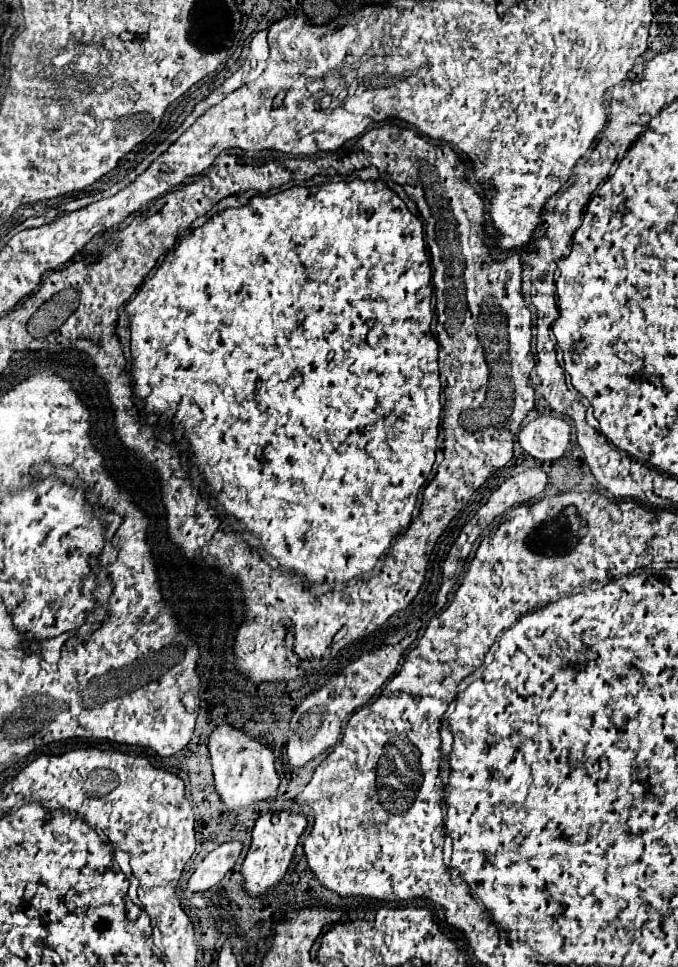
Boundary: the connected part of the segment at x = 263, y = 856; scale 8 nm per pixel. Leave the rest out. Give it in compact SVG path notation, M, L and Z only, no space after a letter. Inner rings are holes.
M282 810L282 812L264 812L256 820L256 826L252 830L252 844L248 850L248 856L242 864L242 876L244 876L244 888L251 896L258 898L264 896L264 892L270 886L276 886L278 880L282 880L288 872L288 866L294 856L294 848L298 844L298 838L302 836L306 828L306 816L302 812Z

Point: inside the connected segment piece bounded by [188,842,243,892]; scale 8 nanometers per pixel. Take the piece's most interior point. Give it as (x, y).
(219, 862)

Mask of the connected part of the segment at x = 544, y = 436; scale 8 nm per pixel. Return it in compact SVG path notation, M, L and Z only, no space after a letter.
M538 416L518 432L520 446L538 460L558 460L570 444L570 424L556 416Z

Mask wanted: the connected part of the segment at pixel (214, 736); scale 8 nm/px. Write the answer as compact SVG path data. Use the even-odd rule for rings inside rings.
M222 724L212 730L208 738L208 752L210 752L212 772L216 780L216 792L220 794L222 802L226 802L230 808L250 806L256 800L273 803L280 779L275 769L275 755L272 748L244 734L240 728Z

